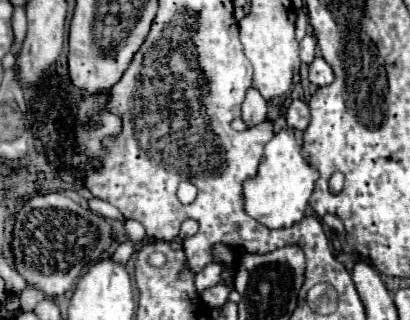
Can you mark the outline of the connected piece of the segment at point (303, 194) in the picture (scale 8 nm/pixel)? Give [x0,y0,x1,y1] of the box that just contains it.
[244,128,318,228]

